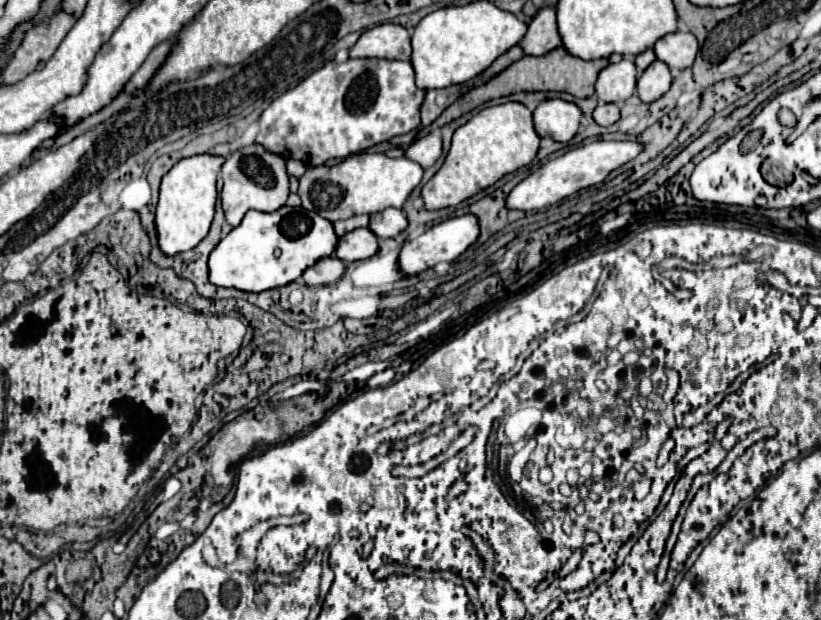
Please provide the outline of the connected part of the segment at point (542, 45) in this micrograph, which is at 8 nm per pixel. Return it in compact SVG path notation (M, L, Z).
M544 7L540 9L532 23L528 25L526 35L518 43L524 51L524 55L546 55L548 51L556 49L562 45L558 27L556 27L556 11L554 7Z

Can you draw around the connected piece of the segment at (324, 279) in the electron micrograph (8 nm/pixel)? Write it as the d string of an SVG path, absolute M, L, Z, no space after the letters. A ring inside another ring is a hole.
M324 257L324 259L316 261L310 269L306 269L302 273L302 279L310 287L328 285L328 283L336 283L344 271L346 271L344 261L340 261L338 257Z

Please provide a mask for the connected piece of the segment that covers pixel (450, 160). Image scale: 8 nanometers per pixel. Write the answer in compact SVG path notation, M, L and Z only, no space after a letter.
M502 103L478 111L454 131L450 151L438 173L422 187L426 209L444 209L466 201L478 191L494 185L506 173L528 165L538 153L540 137L532 125L532 113L522 103Z

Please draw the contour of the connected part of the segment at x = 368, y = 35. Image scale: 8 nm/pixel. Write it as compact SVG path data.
M384 23L374 29L366 29L360 39L350 49L350 57L360 59L392 59L408 61L410 59L410 35L404 27L394 23Z

